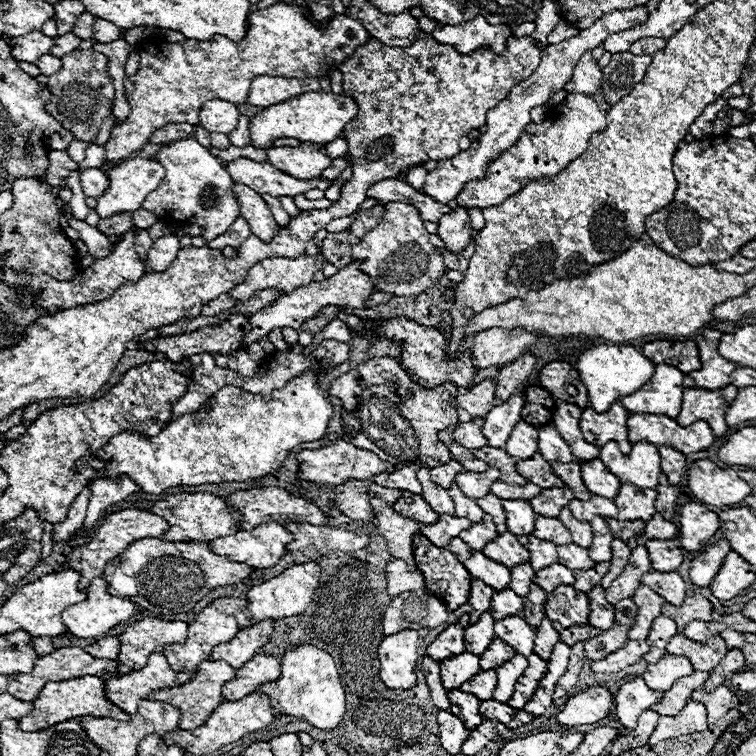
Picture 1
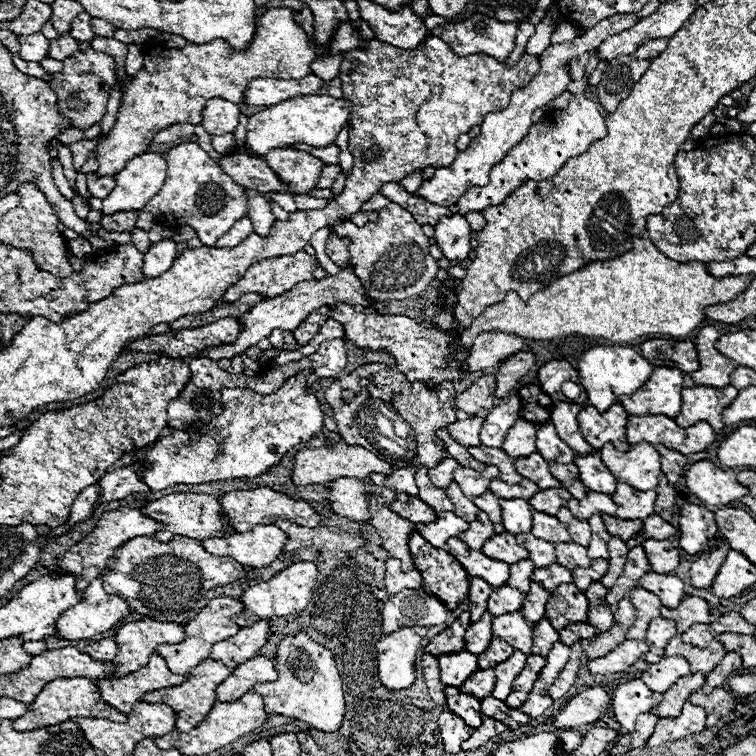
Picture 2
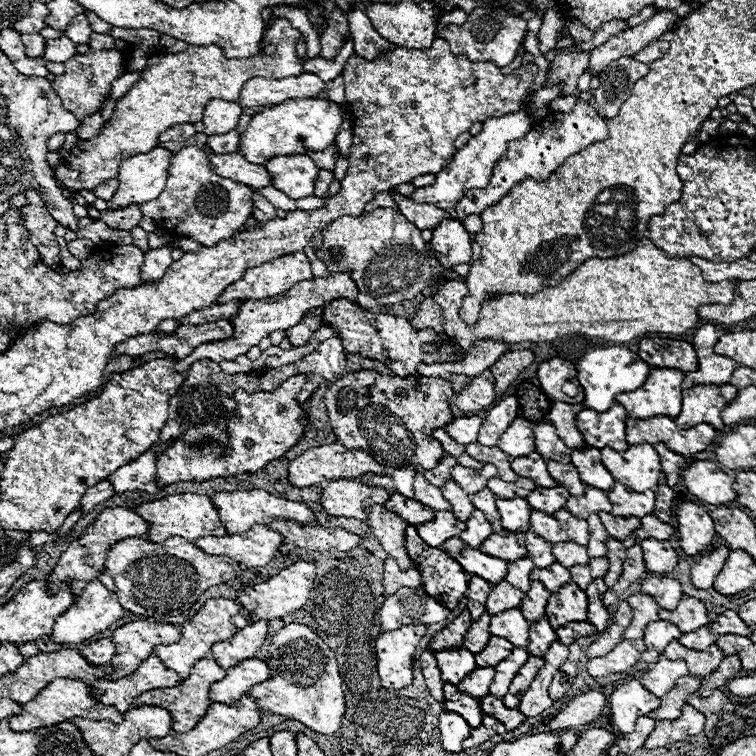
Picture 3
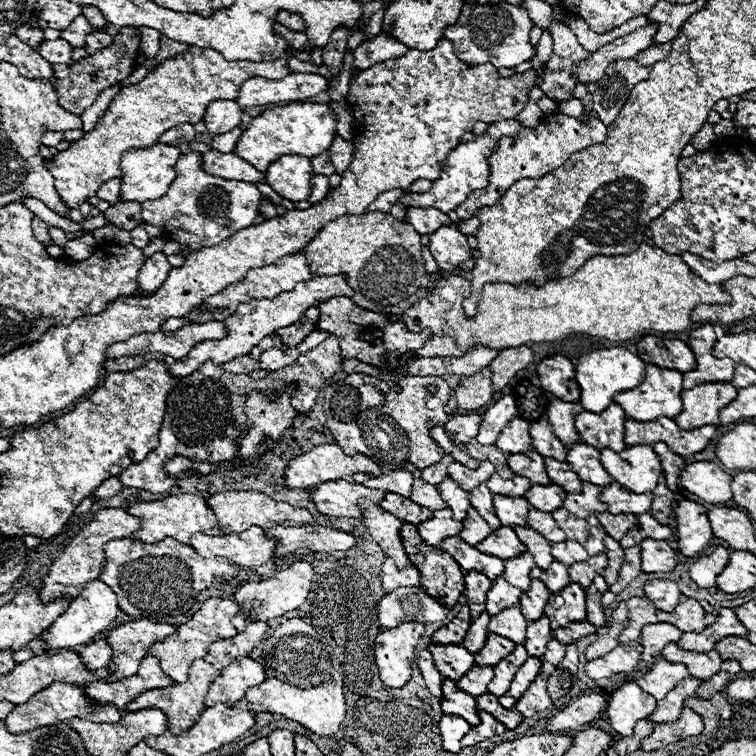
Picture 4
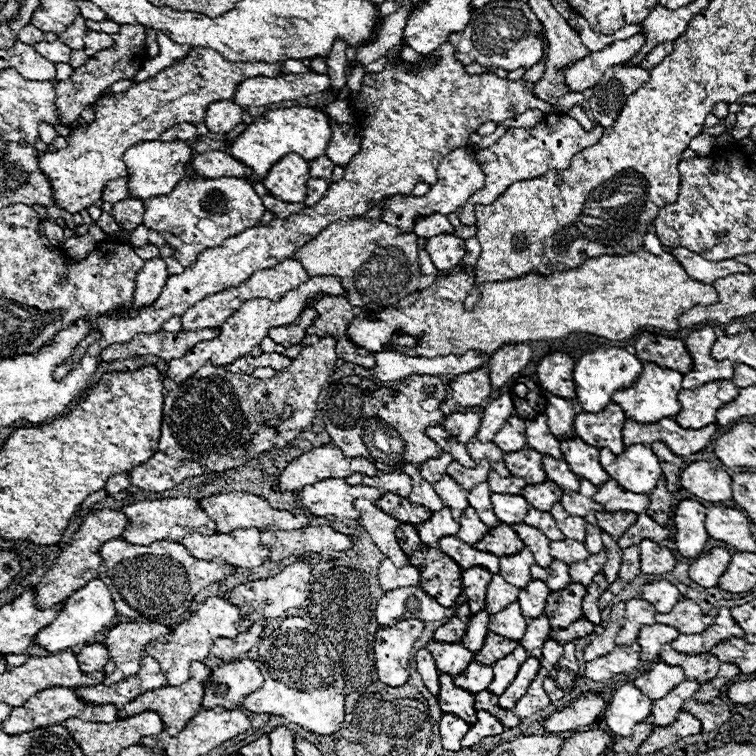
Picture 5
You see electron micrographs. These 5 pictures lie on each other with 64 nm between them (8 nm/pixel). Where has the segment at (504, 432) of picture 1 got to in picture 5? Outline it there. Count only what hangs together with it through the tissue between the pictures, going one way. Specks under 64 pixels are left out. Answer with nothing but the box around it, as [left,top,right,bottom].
[476,394,516,442]

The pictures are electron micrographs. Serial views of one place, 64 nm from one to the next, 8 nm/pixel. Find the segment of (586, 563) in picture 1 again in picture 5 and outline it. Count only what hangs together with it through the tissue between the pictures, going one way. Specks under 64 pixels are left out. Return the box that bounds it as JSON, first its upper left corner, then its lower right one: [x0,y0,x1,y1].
[550,540,588,564]

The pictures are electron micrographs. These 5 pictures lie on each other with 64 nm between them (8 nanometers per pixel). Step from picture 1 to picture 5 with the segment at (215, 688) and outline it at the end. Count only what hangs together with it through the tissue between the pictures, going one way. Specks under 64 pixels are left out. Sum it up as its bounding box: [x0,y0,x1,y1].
[118,662,210,736]

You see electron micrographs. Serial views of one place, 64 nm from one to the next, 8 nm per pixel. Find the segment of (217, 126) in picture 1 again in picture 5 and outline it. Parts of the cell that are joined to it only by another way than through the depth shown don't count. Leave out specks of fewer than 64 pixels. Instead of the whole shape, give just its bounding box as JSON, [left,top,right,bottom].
[204,100,242,134]

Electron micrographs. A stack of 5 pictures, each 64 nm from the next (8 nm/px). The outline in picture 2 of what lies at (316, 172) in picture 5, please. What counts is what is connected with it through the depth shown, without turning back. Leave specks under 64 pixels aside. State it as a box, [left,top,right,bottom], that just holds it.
[294,143,340,166]

